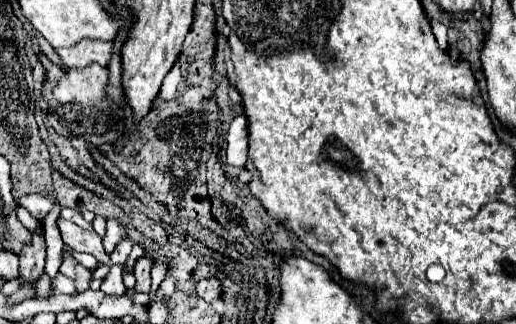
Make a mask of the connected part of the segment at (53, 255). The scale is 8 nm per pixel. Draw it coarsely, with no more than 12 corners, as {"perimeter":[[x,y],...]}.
{"perimeter":[[55,207],[45,217],[47,263],[45,275],[53,277],[61,267],[61,233],[57,219],[61,209]]}

